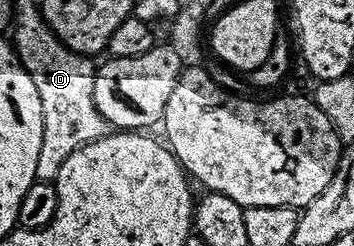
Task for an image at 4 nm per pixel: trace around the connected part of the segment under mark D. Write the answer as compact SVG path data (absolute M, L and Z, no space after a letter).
M35 46L31 50L29 63L31 79L37 84L37 96L41 96L41 112L43 113L43 135L41 136L41 156L37 156L36 179L40 183L56 181L59 178L61 164L77 148L109 133L109 127L101 112L97 112L97 104L93 100L93 84L95 83L96 63L90 57L73 54L66 48L42 50Z

